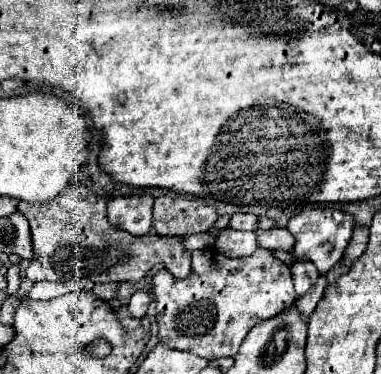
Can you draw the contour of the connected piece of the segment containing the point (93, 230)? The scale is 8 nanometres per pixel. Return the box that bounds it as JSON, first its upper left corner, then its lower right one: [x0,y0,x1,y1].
[18,184,192,282]

